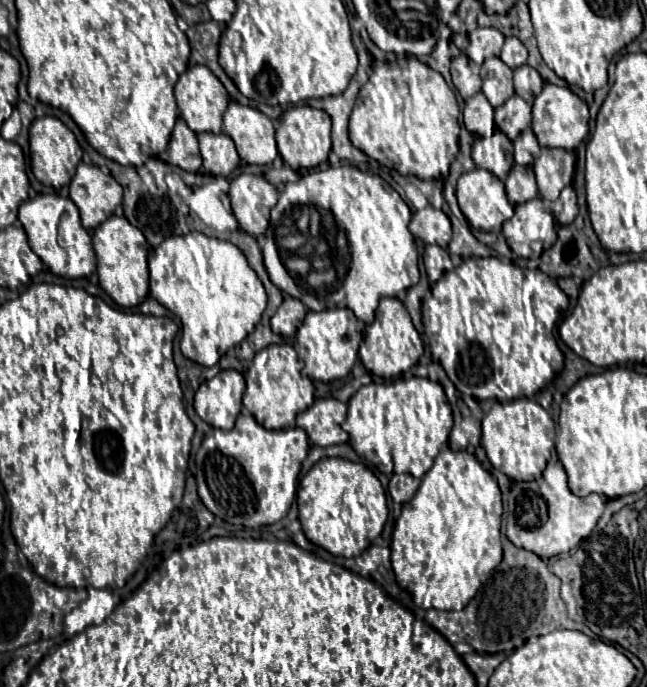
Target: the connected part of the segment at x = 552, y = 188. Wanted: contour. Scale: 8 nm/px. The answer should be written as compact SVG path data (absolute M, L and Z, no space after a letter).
M544 147L534 161L538 193L546 201L556 201L561 191L573 181L576 156L561 148Z

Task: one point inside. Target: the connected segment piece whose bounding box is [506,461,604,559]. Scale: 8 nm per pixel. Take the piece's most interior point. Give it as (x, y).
(560, 529)

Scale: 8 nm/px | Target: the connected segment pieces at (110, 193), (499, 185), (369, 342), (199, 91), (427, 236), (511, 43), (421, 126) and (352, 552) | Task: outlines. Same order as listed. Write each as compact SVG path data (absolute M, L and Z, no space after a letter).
M80 163L70 183L70 199L80 209L82 225L94 229L122 203L122 185L112 175L104 175L96 165Z
M484 169L462 173L456 195L464 217L480 231L498 233L502 223L514 213L514 205L506 197L504 183Z
M382 297L380 305L376 309L376 319L374 319L372 327L366 325L364 341L361 342L358 350L360 361L366 367L366 371L382 377L386 381L392 381L392 379L400 377L404 371L408 371L412 365L416 365L416 361L423 351L420 334L414 329L412 319L410 319L406 307L402 305L402 301L396 297Z
M188 67L180 77L178 83L174 85L174 97L180 109L182 119L186 125L196 131L210 131L210 133L220 133L222 131L222 115L228 107L228 93L224 91L224 85L208 71L208 67Z
M426 205L424 209L412 215L410 231L414 237L422 239L424 243L434 243L444 249L448 247L448 241L452 235L450 219L440 209L434 209L432 205Z
M506 37L504 47L502 47L502 51L500 51L500 59L502 59L508 67L516 69L516 67L520 67L520 65L526 63L528 51L526 51L526 47L524 47L524 43L522 43L520 39L516 39L516 37Z
M414 56L392 63L376 60L350 115L350 141L380 165L418 179L444 179L458 152L460 125L456 95L444 77Z
M340 457L320 459L298 483L298 511L306 537L340 557L358 557L382 533L388 517L386 493L378 477L364 465Z

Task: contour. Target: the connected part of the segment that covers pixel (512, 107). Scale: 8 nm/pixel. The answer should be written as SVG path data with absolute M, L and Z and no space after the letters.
M514 95L504 105L494 109L494 123L502 133L506 133L514 141L516 135L520 135L520 131L530 127L532 121L530 109L532 107L524 99Z

